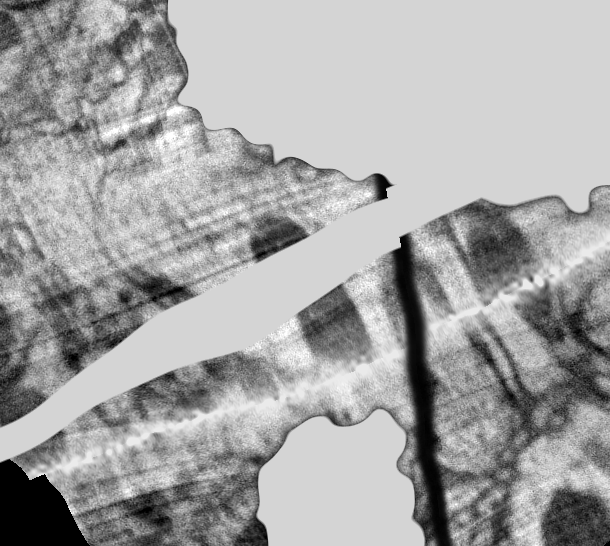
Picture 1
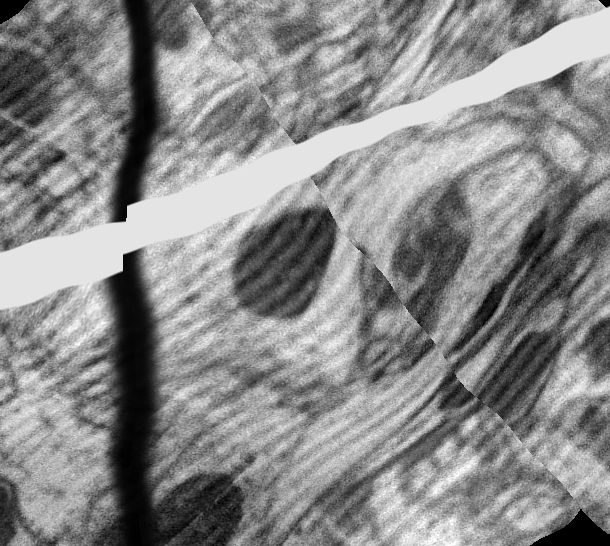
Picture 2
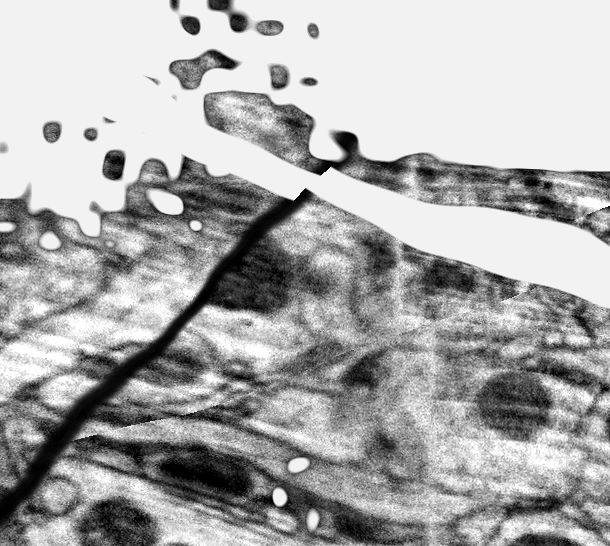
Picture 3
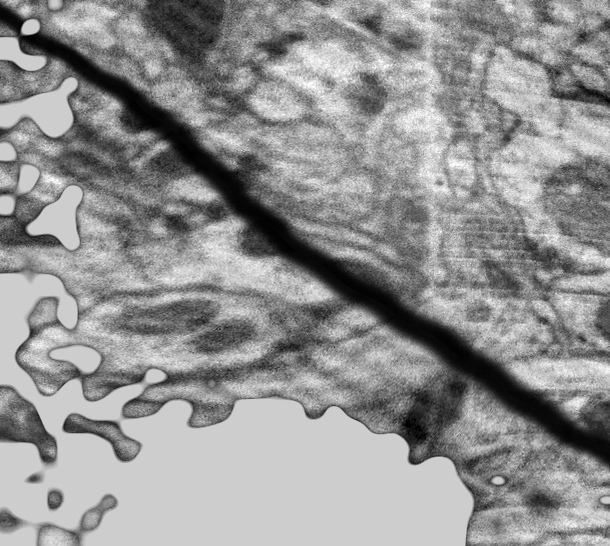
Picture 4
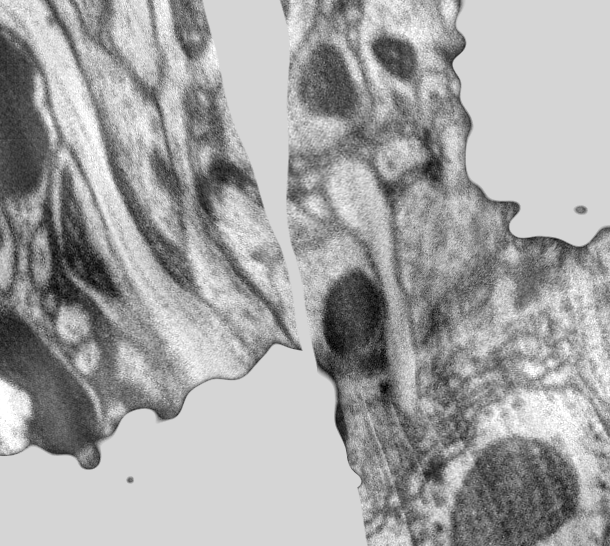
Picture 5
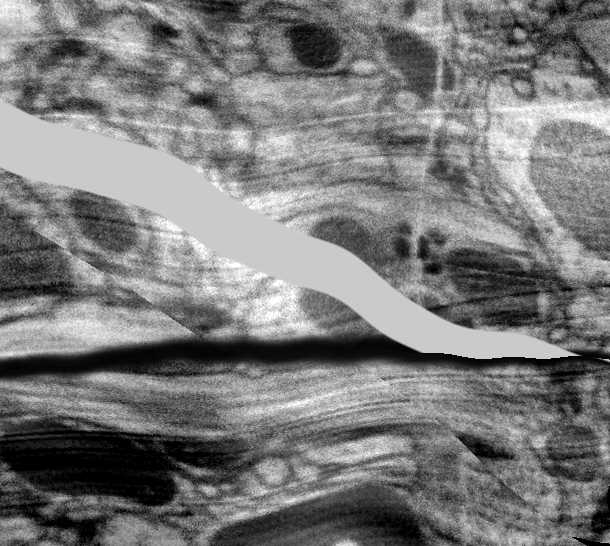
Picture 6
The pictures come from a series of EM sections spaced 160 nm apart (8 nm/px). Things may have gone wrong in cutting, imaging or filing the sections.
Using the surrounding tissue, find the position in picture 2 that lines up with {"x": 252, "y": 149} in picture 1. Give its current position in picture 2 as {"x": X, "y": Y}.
{"x": 196, "y": 383}

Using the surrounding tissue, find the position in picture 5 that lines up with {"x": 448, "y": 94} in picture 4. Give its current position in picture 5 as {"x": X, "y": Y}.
{"x": 551, "y": 321}

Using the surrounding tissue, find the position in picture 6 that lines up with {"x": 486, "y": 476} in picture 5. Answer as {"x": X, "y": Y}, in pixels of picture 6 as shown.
{"x": 568, "y": 210}

